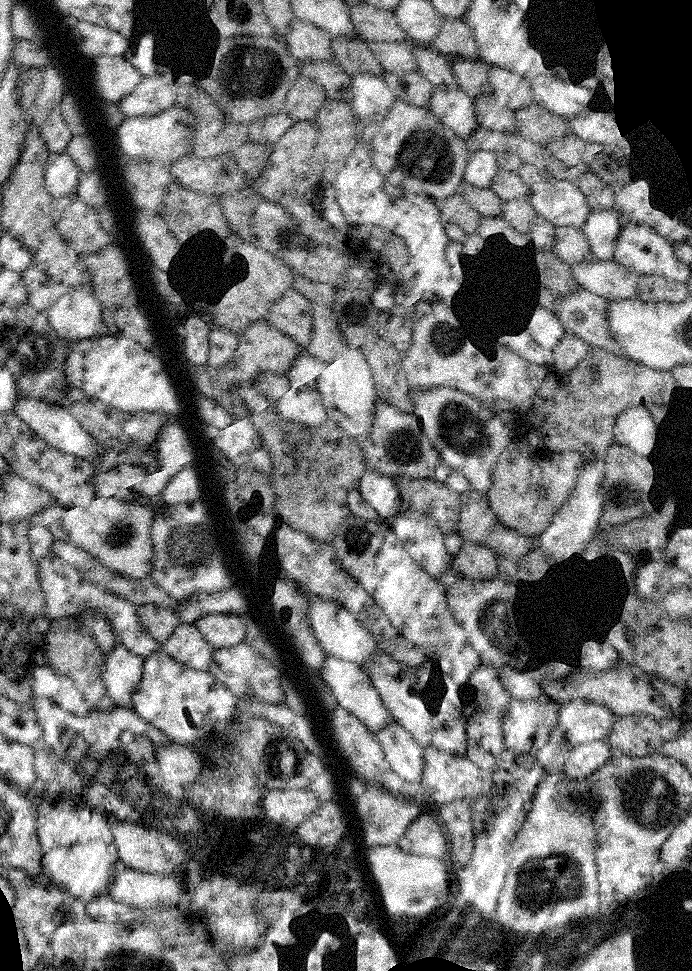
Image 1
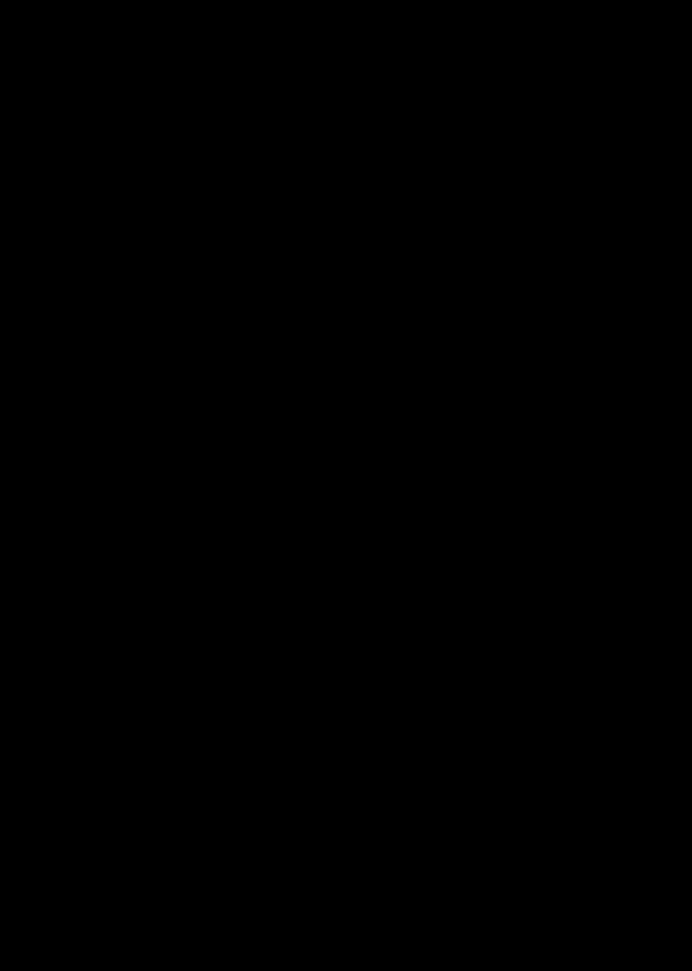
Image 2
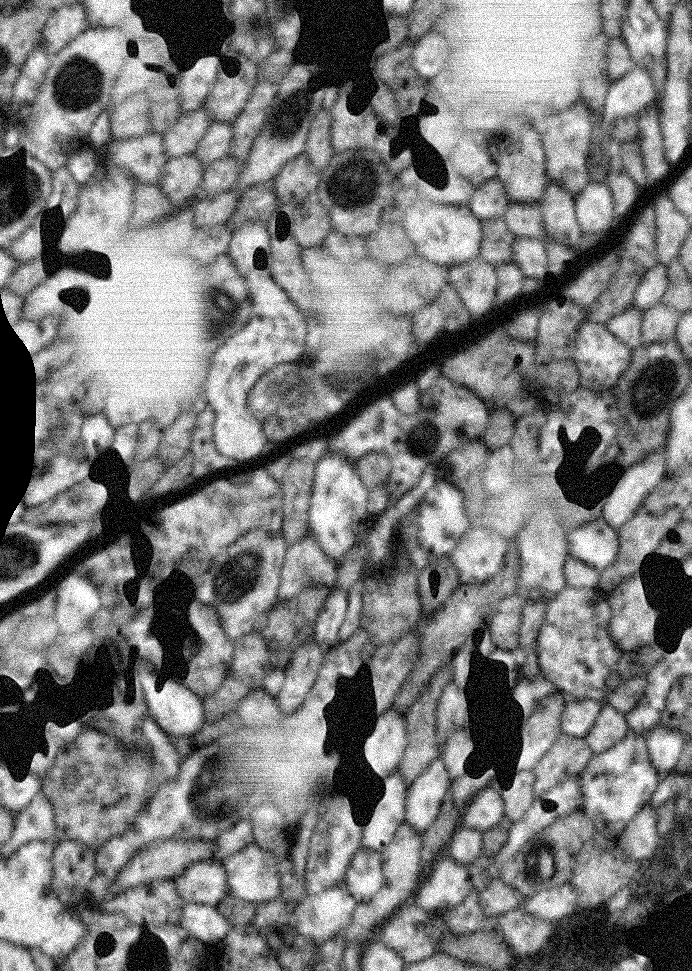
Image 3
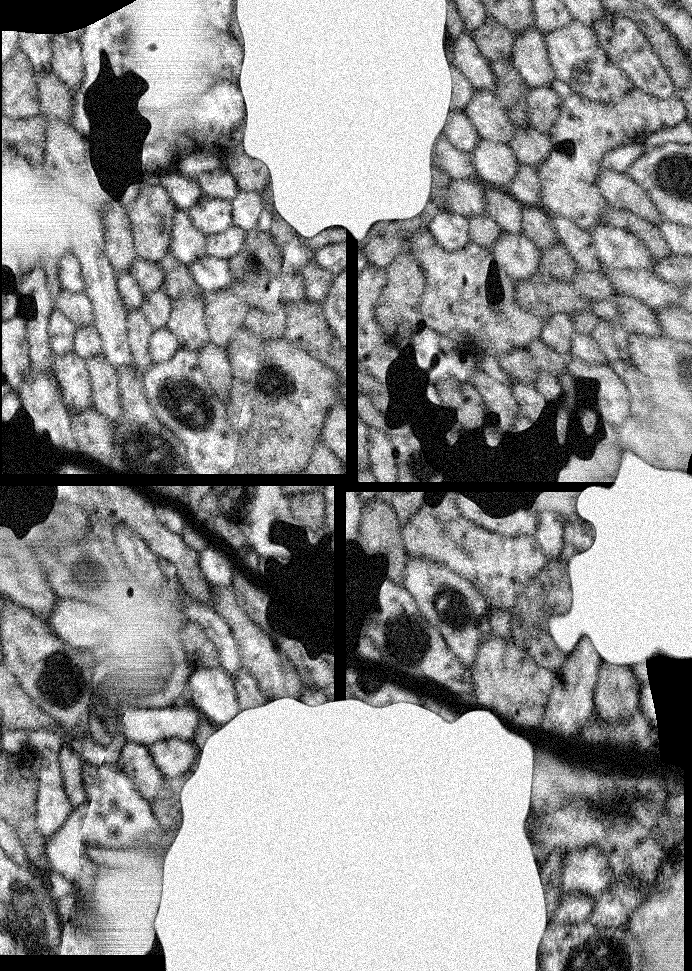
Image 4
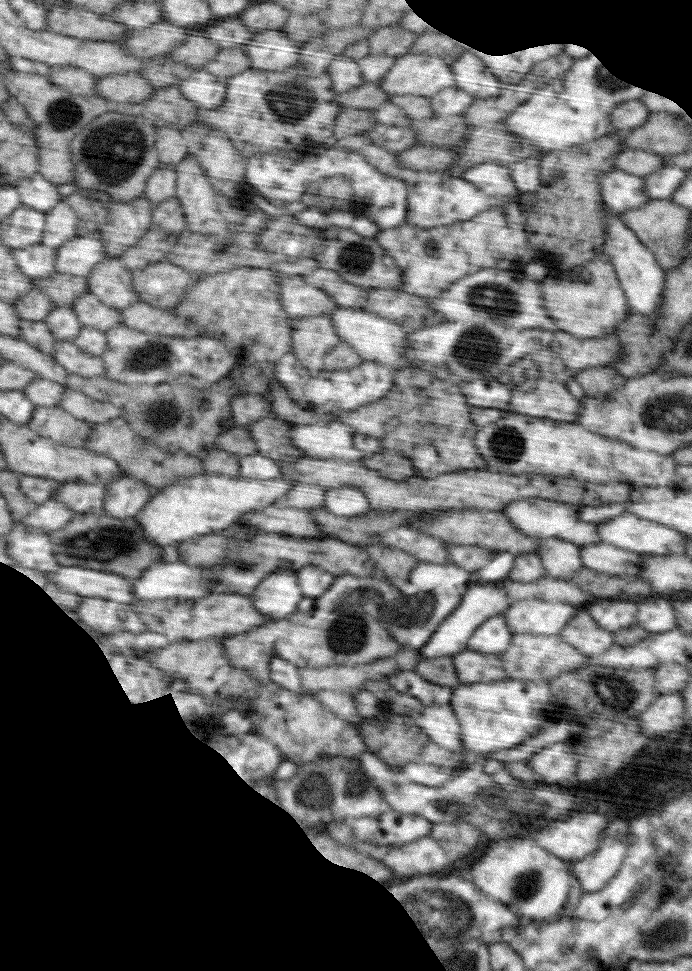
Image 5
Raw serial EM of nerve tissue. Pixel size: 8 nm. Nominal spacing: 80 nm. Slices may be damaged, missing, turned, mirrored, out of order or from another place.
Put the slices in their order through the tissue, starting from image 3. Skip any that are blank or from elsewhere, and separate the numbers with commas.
3, 1, 5, 4

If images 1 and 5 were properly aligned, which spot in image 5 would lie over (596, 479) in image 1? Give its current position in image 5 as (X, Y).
(632, 254)

